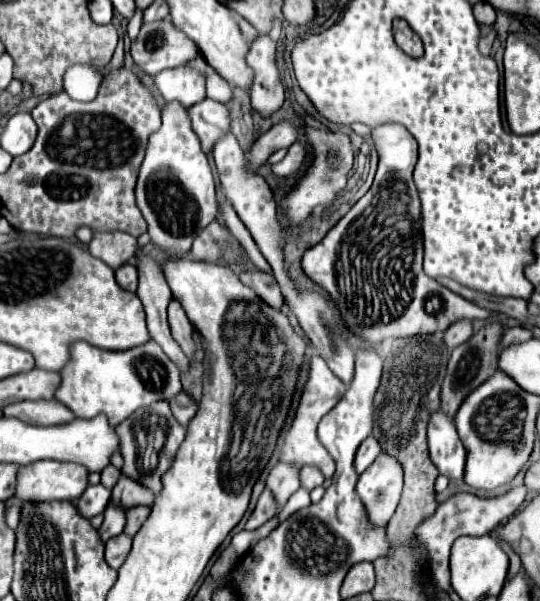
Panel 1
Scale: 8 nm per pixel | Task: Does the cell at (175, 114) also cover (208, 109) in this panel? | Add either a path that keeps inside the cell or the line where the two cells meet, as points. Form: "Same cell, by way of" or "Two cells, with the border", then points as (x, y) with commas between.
Two cells, with the border (188, 109), (188, 113), (193, 125), (193, 130), (195, 130), (197, 136), (199, 136), (200, 138), (203, 152), (210, 159)

